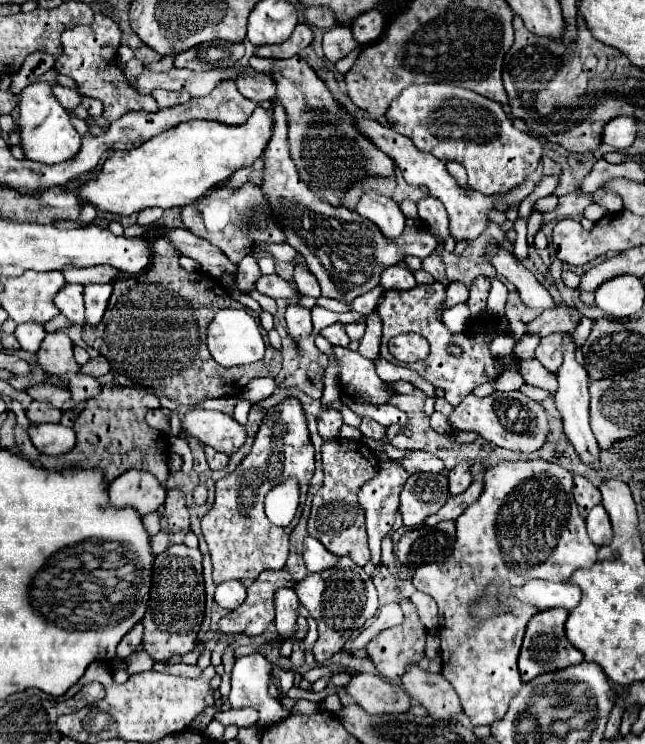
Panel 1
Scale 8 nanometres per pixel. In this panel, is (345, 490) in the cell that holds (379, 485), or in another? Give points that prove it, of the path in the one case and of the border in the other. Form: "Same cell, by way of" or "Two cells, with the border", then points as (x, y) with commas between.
Two cells, with the border (371, 561), (365, 516), (362, 514), (360, 505), (357, 503), (357, 493), (368, 480), (371, 480), (378, 473), (379, 465)

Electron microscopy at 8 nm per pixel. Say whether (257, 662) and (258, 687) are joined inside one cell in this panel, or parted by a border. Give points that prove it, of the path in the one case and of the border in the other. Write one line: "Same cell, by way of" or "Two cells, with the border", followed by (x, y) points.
Same cell, by way of (258, 675)

